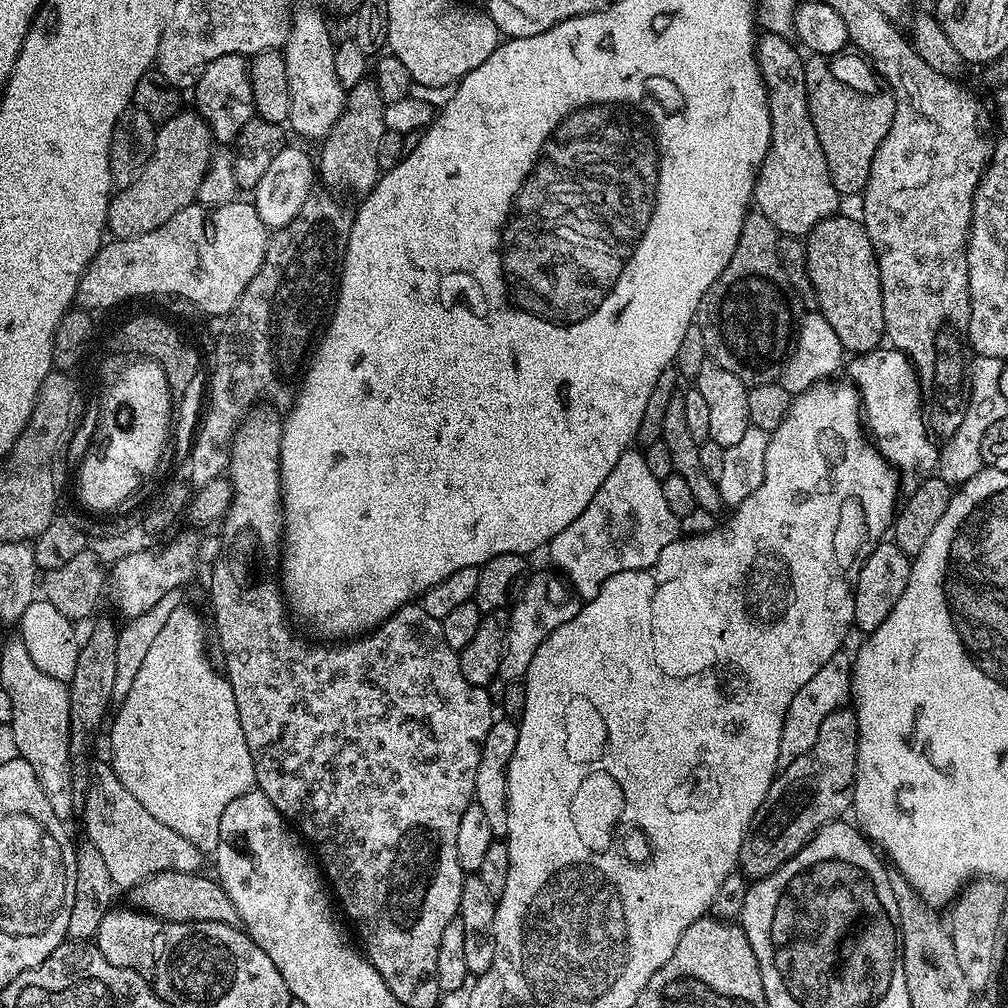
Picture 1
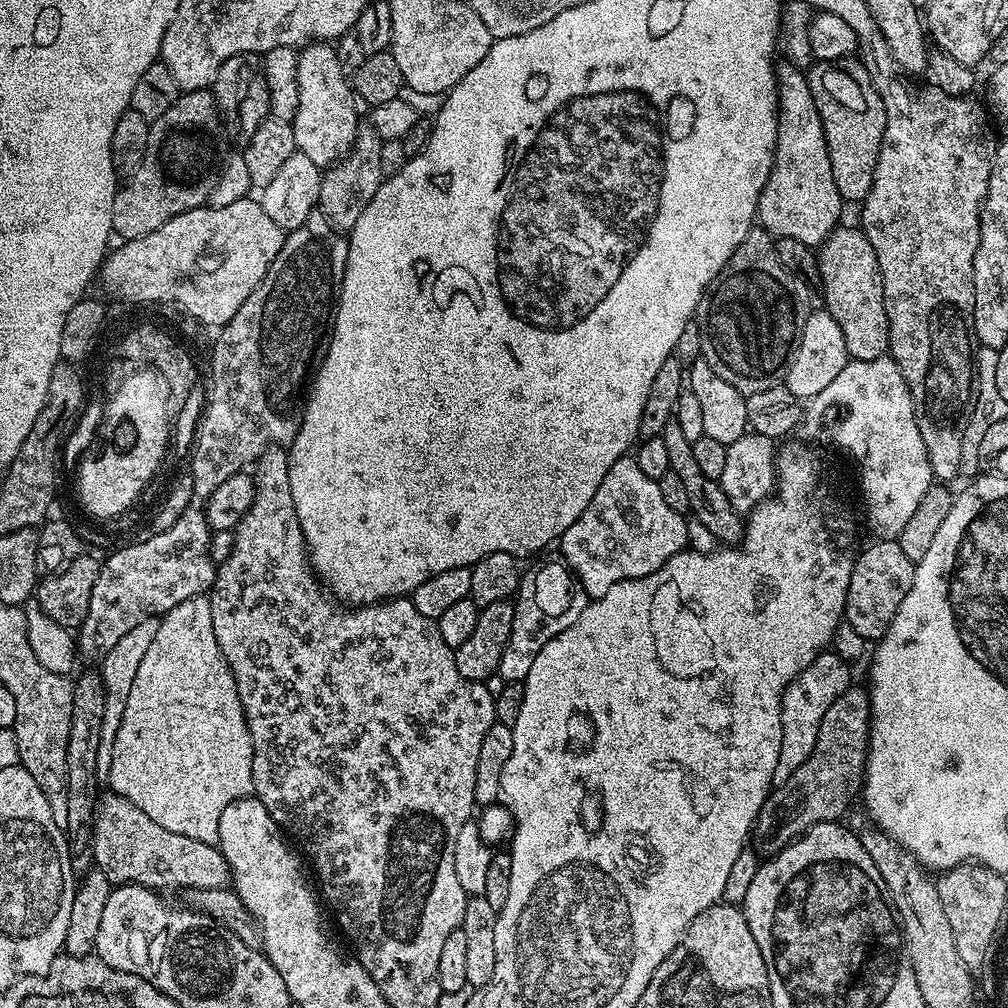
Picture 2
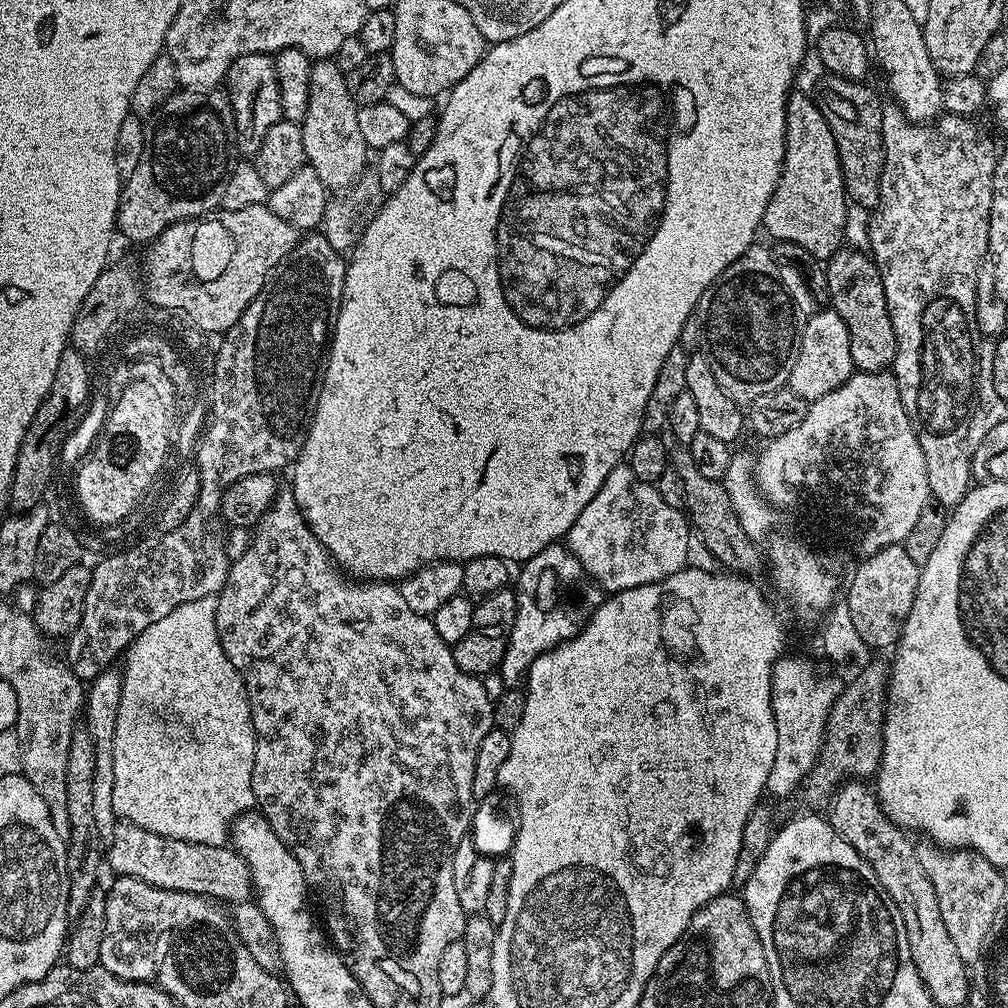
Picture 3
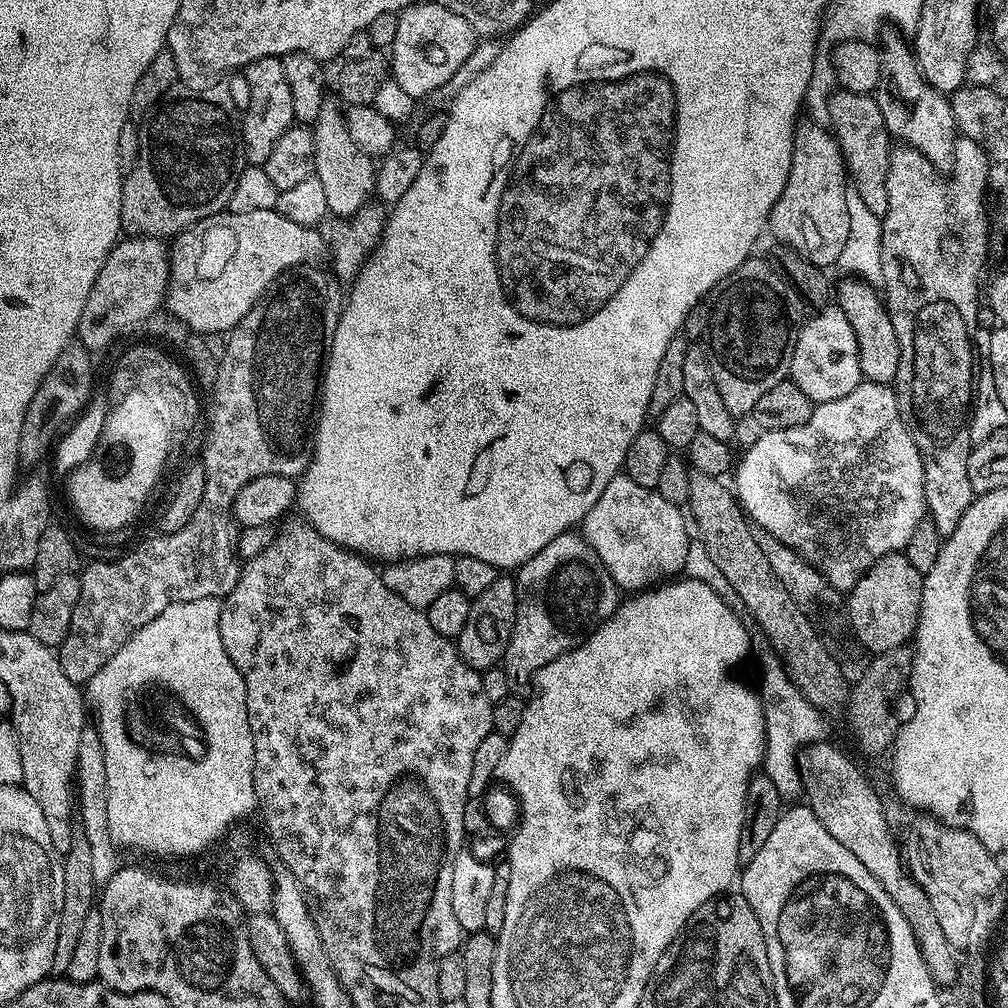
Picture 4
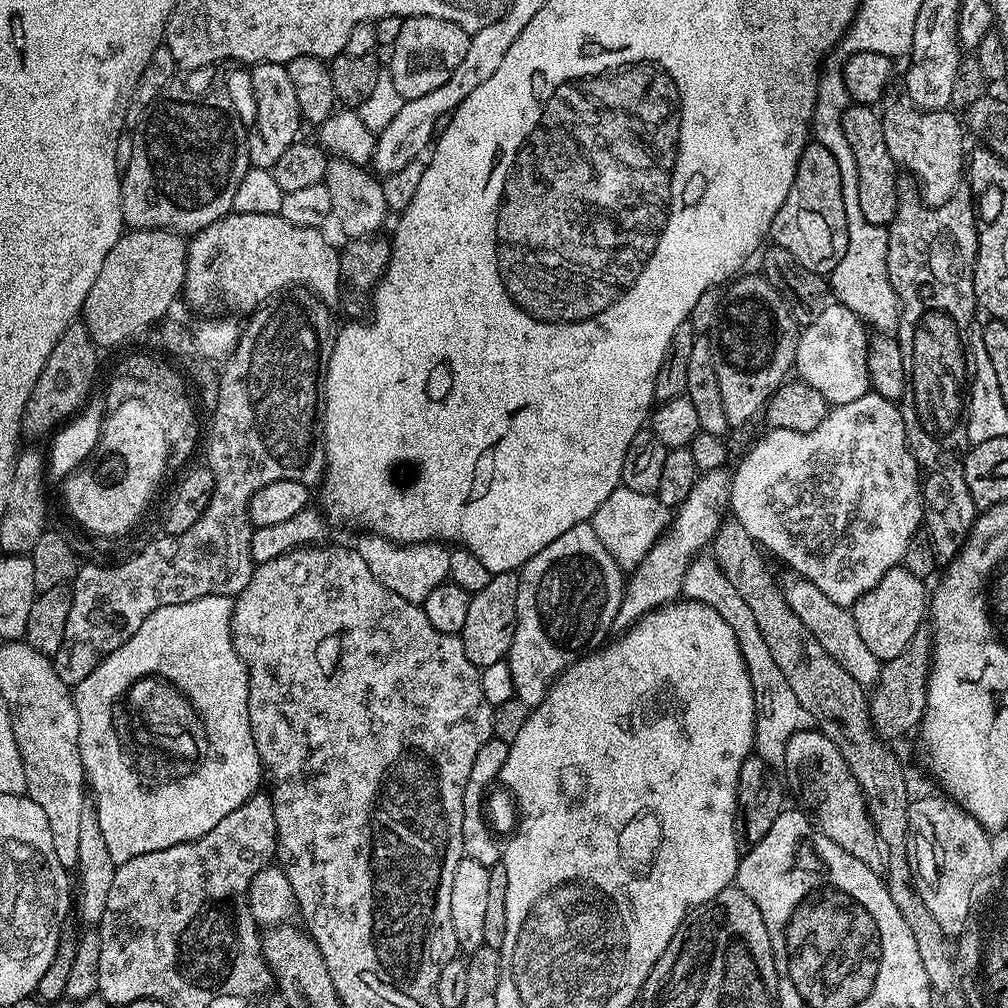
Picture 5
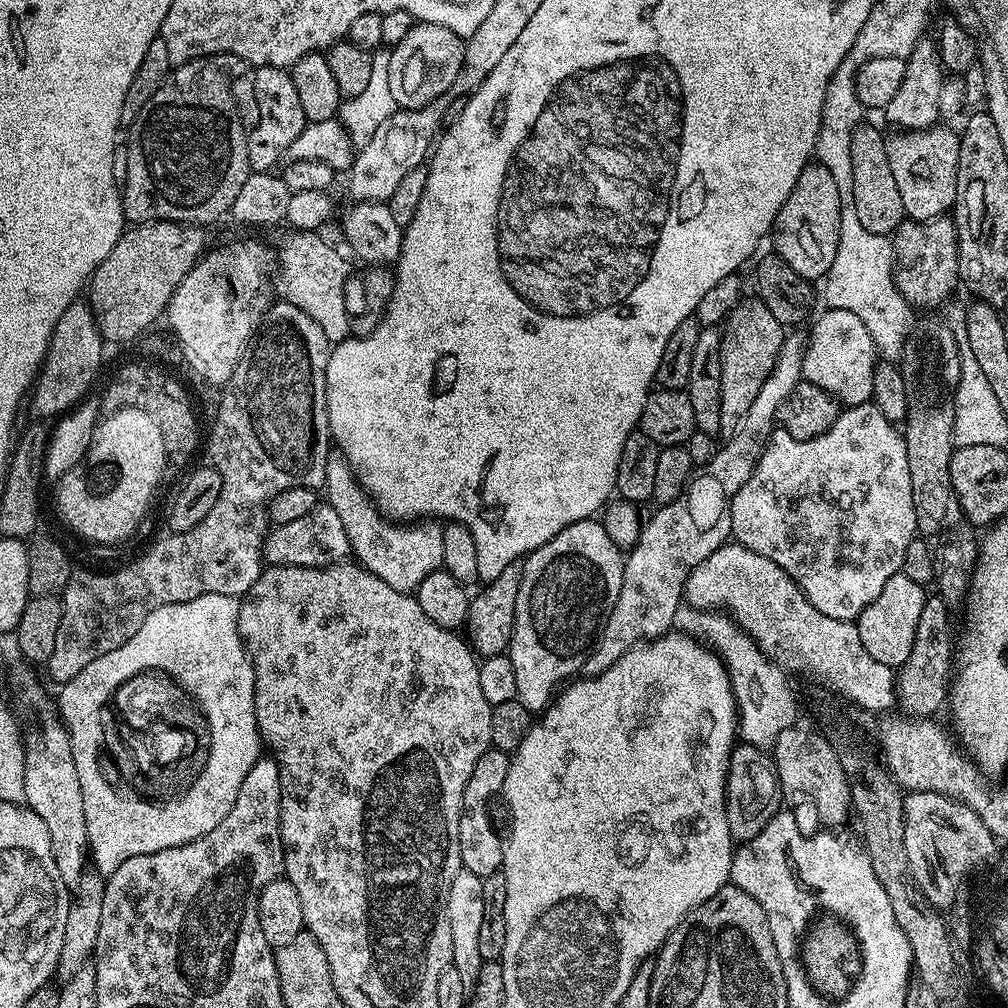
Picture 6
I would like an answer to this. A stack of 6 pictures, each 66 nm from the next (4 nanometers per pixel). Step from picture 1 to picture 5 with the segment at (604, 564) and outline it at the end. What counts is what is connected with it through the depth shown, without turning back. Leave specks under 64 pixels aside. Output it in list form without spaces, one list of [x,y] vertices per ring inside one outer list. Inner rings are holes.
[[[623,486],[615,488],[598,506],[590,521],[594,534],[598,534],[598,542],[606,548],[610,558],[621,570],[637,568],[646,558],[646,554],[658,542],[658,538],[666,531],[670,523],[670,509],[658,497],[652,494],[638,494]]]

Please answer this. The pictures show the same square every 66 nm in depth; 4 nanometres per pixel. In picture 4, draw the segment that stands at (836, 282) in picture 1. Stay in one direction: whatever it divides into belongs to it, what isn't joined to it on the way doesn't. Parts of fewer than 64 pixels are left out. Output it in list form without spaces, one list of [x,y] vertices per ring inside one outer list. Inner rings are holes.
[[[844,278],[840,288],[835,289],[835,303],[846,314],[854,338],[858,338],[858,366],[861,377],[870,384],[891,385],[898,374],[898,334],[894,334],[894,322],[890,322],[888,309],[881,293],[871,288],[871,283],[860,278]]]

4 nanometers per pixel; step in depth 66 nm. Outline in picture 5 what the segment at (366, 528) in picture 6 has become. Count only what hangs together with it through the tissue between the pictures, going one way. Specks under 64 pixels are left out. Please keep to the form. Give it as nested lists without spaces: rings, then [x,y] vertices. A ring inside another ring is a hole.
[[[364,534],[354,544],[356,552],[362,554],[362,562],[370,569],[370,574],[386,586],[386,590],[394,590],[398,598],[406,598],[406,602],[423,605],[426,594],[434,590],[434,586],[445,583],[450,574],[450,551],[443,543],[395,544],[385,536]]]

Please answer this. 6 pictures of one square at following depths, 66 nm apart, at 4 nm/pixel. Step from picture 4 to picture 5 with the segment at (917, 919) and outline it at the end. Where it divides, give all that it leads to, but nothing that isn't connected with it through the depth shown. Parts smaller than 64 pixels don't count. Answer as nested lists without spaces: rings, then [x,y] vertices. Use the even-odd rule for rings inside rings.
[[[816,728],[799,731],[787,740],[782,770],[785,779],[792,781],[814,806],[814,822],[824,836],[873,870],[883,865],[883,851],[865,808],[864,795],[834,742]]]

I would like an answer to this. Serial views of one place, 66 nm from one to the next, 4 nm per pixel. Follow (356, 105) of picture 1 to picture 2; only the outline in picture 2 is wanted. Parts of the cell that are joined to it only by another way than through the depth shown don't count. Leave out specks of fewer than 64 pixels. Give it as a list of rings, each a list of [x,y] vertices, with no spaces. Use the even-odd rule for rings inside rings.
[[[371,130],[357,131],[352,149],[342,160],[336,161],[321,175],[319,211],[332,223],[341,234],[351,232],[354,222],[362,218],[366,206],[377,196],[386,177],[382,174],[381,139]]]

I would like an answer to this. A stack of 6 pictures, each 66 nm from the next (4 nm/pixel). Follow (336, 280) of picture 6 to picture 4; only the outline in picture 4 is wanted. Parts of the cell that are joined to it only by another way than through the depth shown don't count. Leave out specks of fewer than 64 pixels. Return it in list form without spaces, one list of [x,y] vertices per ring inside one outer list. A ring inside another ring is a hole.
[[[275,208],[270,210],[250,210],[249,212],[217,212],[185,228],[171,241],[168,262],[167,311],[173,309],[183,319],[200,329],[217,329],[227,334],[246,318],[246,314],[256,305],[264,291],[288,269],[312,262],[320,251],[325,251],[326,240],[319,236],[316,228],[307,228],[298,222],[290,222]]]

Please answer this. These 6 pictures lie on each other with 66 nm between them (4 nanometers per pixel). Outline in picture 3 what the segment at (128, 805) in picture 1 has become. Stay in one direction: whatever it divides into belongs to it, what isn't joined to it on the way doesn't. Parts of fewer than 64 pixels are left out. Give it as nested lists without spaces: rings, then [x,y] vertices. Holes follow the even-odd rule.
[[[120,822],[117,823],[116,832],[107,848],[106,864],[113,868],[116,876],[138,878],[142,882],[150,882],[150,886],[207,896],[217,902],[228,900],[229,905],[253,899],[250,870],[231,846],[206,846],[191,844],[185,840],[167,840],[150,830]]]

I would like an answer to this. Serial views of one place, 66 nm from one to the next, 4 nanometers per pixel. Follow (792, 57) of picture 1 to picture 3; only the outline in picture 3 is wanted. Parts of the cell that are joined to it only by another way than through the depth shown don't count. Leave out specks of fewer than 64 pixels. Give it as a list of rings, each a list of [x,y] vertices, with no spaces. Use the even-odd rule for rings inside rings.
[[[793,91],[788,97],[788,113],[786,114],[786,134],[784,135],[784,161],[782,162],[782,170],[778,178],[778,184],[774,186],[774,194],[770,198],[770,202],[766,206],[766,214],[764,215],[763,231],[769,232],[773,236],[773,241],[779,242],[785,240],[794,246],[802,246],[802,250],[806,250],[812,255],[812,259],[817,262],[826,262],[835,254],[841,251],[842,245],[845,243],[844,227],[846,226],[846,218],[848,217],[848,205],[850,201],[844,190],[844,179],[842,178],[842,168],[840,159],[838,158],[838,146],[834,142],[834,134],[830,134],[830,126],[826,122],[826,118],[822,114],[819,103],[809,93]]]

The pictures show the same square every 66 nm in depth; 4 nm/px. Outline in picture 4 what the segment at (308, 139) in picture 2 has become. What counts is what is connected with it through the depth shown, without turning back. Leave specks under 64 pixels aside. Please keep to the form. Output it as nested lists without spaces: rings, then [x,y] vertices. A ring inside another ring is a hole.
[[[325,103],[310,131],[314,138],[314,166],[318,182],[322,182],[322,190],[326,190],[326,206],[333,217],[351,218],[359,208],[373,199],[376,190],[376,169],[373,157],[365,156],[360,147],[350,138],[348,122],[343,111]]]

